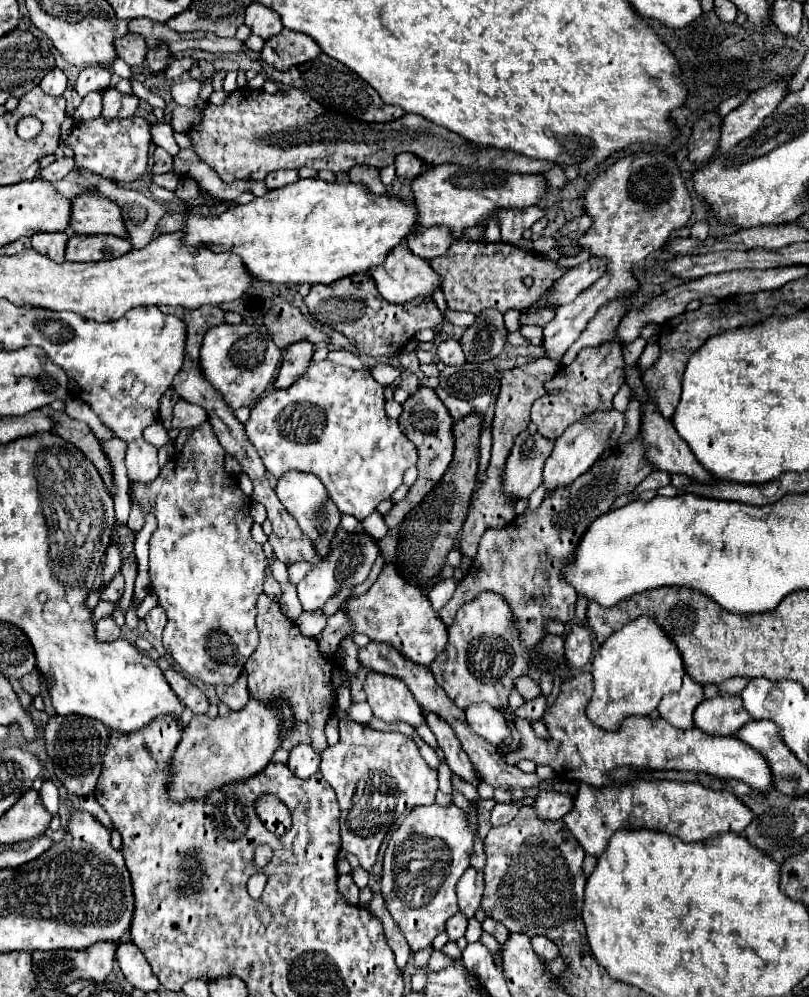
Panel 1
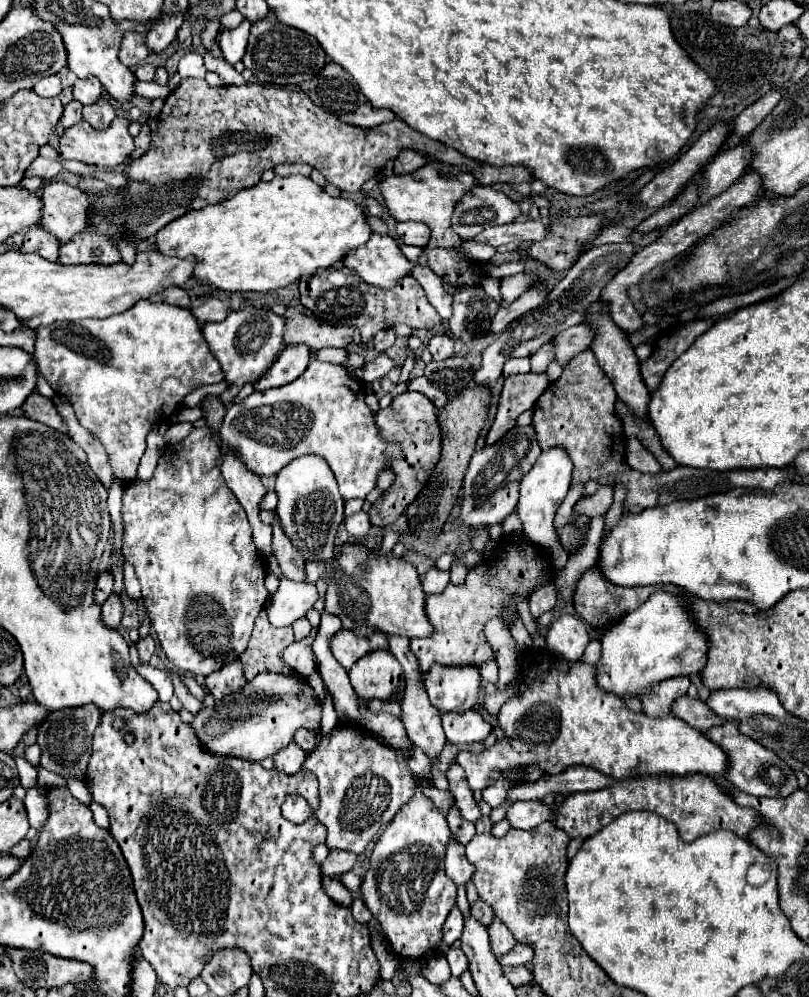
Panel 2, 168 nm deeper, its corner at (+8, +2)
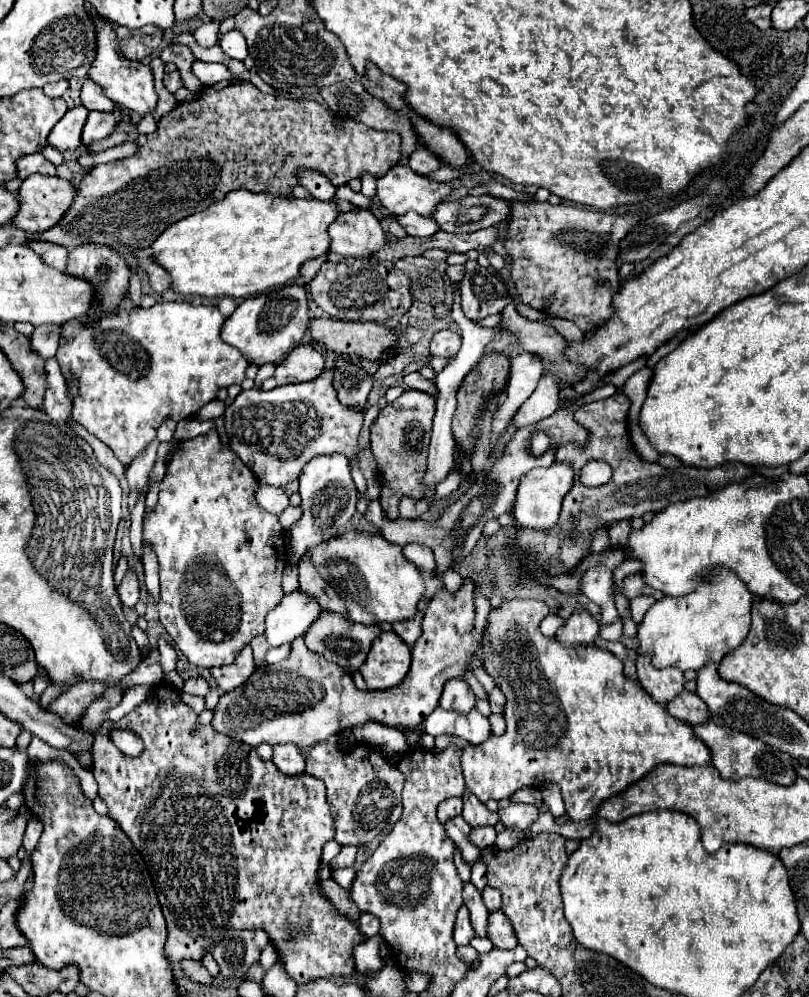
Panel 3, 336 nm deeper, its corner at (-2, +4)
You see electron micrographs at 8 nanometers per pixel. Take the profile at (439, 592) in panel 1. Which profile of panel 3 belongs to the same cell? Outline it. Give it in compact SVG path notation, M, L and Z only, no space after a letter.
M409 544L403 548L403 554L407 558L411 558L413 564L417 564L421 570L425 572L435 572L435 556L431 550L427 550L427 546L419 546L419 544Z

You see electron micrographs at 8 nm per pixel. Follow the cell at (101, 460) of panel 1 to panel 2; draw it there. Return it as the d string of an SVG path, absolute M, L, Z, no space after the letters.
M33 390L27 400L23 402L21 406L23 414L31 420L37 420L37 422L43 422L47 426L53 426L57 428L59 432L65 432L65 428L61 428L61 416L57 416L57 410L53 408L53 402L45 396L41 396L37 390Z

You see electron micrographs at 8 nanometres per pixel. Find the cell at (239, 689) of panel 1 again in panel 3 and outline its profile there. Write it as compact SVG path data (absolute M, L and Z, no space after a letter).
M245 646L233 664L211 670L211 674L223 694L241 686L253 672L255 672L255 662L253 662L253 654L251 654L251 646Z

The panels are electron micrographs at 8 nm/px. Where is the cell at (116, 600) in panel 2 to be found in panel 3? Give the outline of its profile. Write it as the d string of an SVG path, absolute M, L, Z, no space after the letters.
M127 572L121 586L117 588L117 594L119 594L119 600L123 604L123 608L133 608L139 600L139 582L137 582L137 576L135 572Z

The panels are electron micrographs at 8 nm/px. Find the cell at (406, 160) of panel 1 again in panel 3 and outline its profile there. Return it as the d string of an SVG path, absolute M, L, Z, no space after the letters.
M419 148L411 154L409 158L409 168L417 174L431 174L441 166L439 158L435 154L431 154L427 148Z

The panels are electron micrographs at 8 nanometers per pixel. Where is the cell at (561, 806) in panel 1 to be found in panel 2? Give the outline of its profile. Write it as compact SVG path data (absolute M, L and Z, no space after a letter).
M513 802L507 808L507 816L505 816L511 824L511 828L519 828L519 830L533 830L537 824L545 822L551 818L551 810L541 804L541 802Z

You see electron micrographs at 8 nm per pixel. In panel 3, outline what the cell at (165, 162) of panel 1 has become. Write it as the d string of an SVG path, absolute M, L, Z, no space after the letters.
M237 82L223 90L203 88L197 94L197 100L179 102L159 120L153 134L141 134L137 142L139 152L135 156L91 168L91 172L83 178L65 218L55 228L35 234L33 238L61 244L67 250L73 250L79 244L95 242L107 244L121 254L129 254L135 248L151 246L155 238L159 238L159 234L171 224L205 210L231 190L245 188L249 192L291 194L293 186L297 184L297 168L321 170L333 186L361 178L363 172L381 178L399 162L401 136L395 132L377 132L359 122L335 124L335 116L325 104L265 94L249 82Z

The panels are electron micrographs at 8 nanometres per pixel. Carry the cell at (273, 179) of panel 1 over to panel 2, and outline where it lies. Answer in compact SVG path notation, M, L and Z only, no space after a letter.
M279 164L277 168L273 168L277 176L293 176L293 174L303 174L309 176L313 172L313 168L309 168L307 164Z

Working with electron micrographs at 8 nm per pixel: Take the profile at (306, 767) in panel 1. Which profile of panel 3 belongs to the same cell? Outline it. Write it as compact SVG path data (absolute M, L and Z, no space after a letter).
M293 744L273 746L273 762L283 774L289 776L297 776L305 772L305 760L301 756L301 750Z

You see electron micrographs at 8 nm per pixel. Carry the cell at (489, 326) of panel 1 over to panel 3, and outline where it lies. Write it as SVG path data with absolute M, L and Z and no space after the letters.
M467 260L465 278L461 282L461 306L471 322L501 312L509 302L509 294L489 268L481 268L475 260Z

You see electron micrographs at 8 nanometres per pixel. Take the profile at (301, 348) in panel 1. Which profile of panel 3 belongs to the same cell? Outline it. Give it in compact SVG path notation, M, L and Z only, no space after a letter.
M299 344L275 368L275 374L263 382L263 390L273 390L283 384L297 384L317 378L323 370L323 354L311 344Z

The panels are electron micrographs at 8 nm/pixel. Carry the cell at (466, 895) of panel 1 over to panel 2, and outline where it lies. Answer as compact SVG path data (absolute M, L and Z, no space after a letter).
M453 836L447 844L447 852L445 852L445 870L447 876L459 886L459 884L467 884L473 876L473 864L469 864L467 856L465 856L465 846L461 842L457 842L457 838Z

